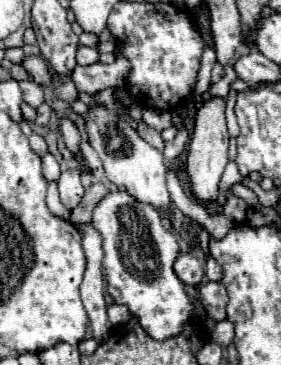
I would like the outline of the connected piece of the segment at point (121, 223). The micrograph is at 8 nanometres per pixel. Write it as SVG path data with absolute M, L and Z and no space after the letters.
M114 191L96 205L92 213L92 225L102 235L104 273L108 281L108 293L114 297L114 301L128 305L130 313L138 317L140 325L144 327L144 331L148 331L148 335L152 335L152 339L168 339L172 335L178 335L184 329L184 323L190 319L194 305L184 291L184 283L172 269L178 257L178 241L174 231L164 225L160 213L152 205L136 203L126 191Z

